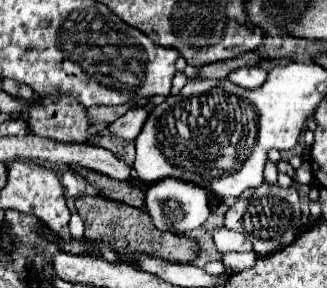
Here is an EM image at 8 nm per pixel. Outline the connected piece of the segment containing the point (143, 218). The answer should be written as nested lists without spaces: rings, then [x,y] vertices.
[[[79,196],[75,200],[75,208],[85,222],[85,236],[109,242],[121,254],[143,252],[155,258],[163,258],[169,262],[191,262],[195,254],[195,242],[173,232],[161,232],[153,226],[149,214],[145,210],[103,198],[103,196]]]

